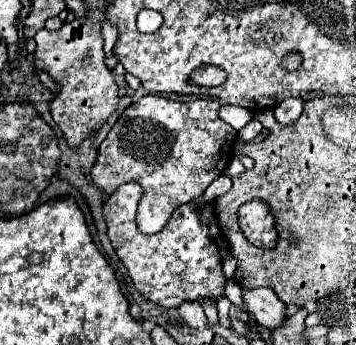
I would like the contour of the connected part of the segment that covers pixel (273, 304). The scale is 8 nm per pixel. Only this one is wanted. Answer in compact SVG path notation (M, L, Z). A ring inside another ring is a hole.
M272 288L244 290L244 306L260 326L278 328L284 322L286 304L274 296Z

